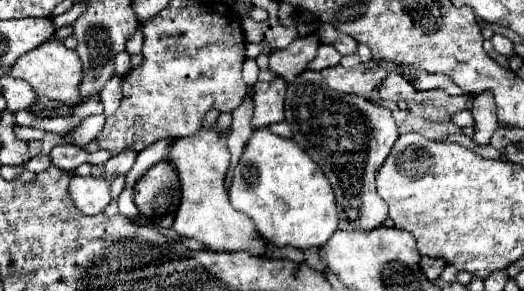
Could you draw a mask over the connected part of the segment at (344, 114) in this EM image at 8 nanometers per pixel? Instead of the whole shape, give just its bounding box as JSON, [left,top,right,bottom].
[284,77,398,231]

